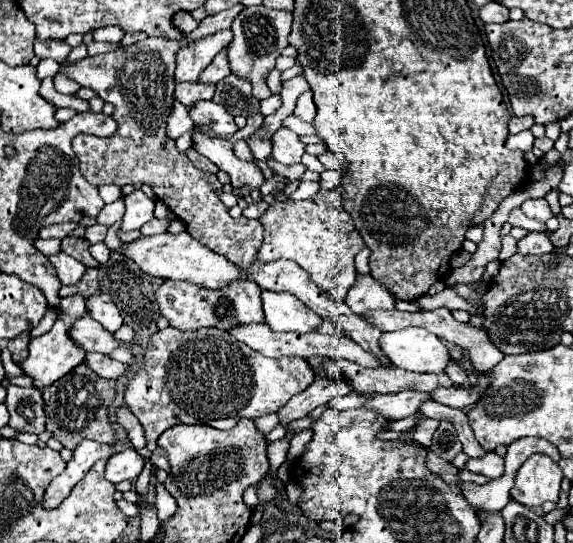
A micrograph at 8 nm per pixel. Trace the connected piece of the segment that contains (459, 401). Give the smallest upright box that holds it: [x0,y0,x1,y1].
[430,378,488,410]

